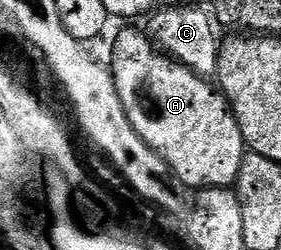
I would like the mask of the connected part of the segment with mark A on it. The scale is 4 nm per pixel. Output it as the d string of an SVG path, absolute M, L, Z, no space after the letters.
M127 28L115 40L111 48L109 69L116 84L116 94L120 96L132 129L164 161L170 175L191 190L200 188L226 188L239 179L239 167L245 155L243 135L231 106L222 92L211 88L206 79L189 70L178 60L159 51L149 39L146 31L138 32Z

